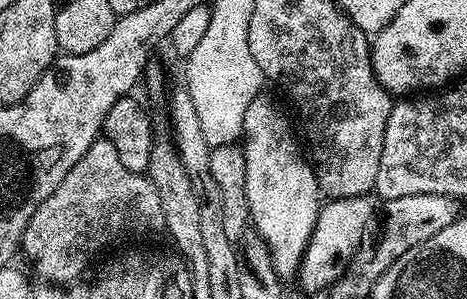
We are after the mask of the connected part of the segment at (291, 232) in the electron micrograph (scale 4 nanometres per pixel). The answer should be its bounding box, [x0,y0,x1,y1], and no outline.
[242,94,322,279]

